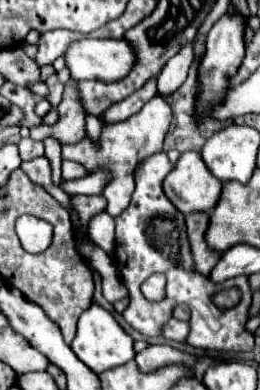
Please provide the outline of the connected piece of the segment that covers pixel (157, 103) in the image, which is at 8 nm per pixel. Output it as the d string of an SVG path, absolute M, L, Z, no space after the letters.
M156 95L154 99L150 99L142 107L140 113L128 117L126 121L104 125L96 143L92 143L90 137L84 137L80 143L64 145L62 147L62 159L78 161L90 173L94 173L94 171L108 171L110 173L110 179L108 179L108 183L104 187L104 197L108 199L106 213L112 215L112 217L118 217L120 211L124 211L128 207L128 203L130 203L130 195L134 191L136 163L140 163L146 157L162 151L164 137L166 137L166 133L170 129L170 121L172 121L170 105L160 95Z

